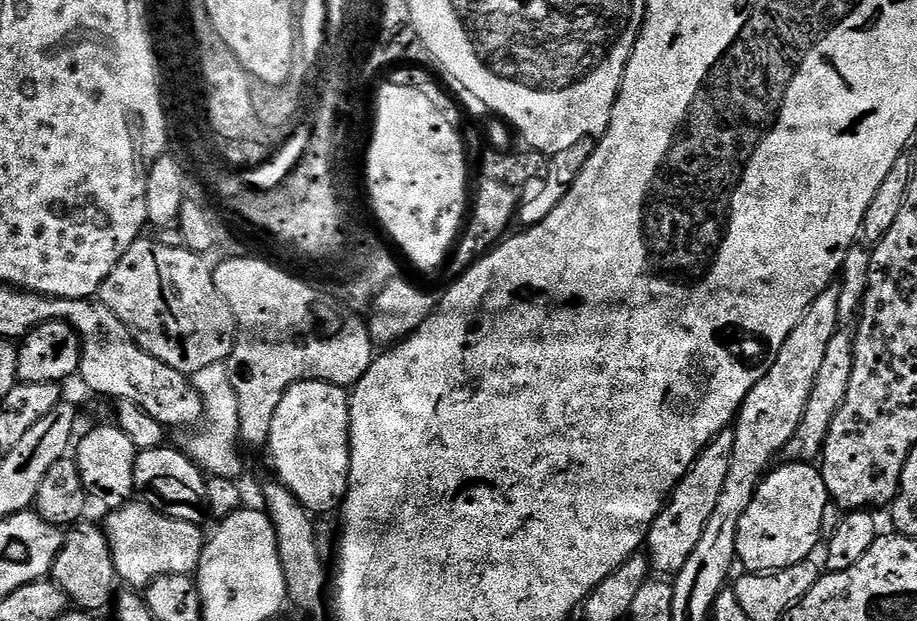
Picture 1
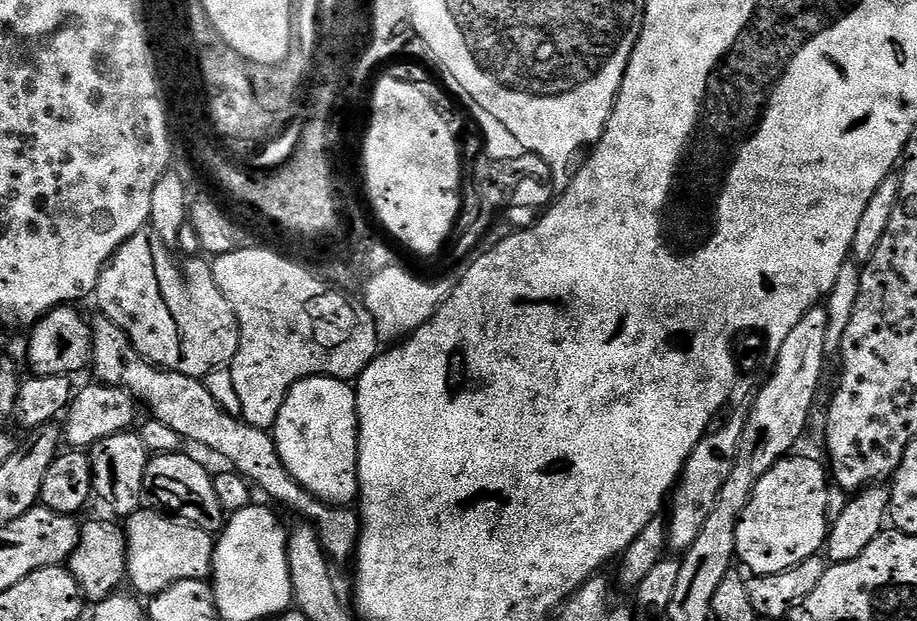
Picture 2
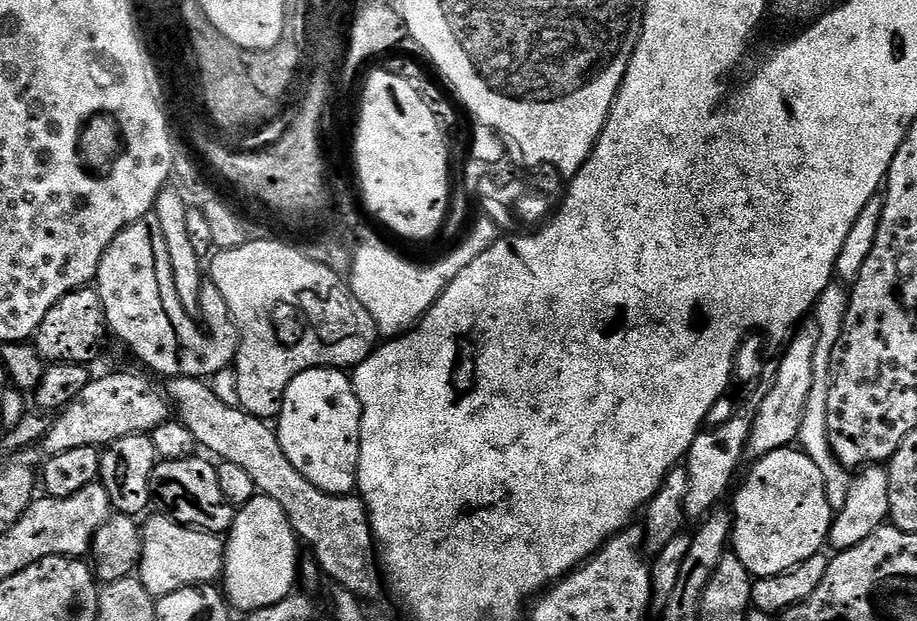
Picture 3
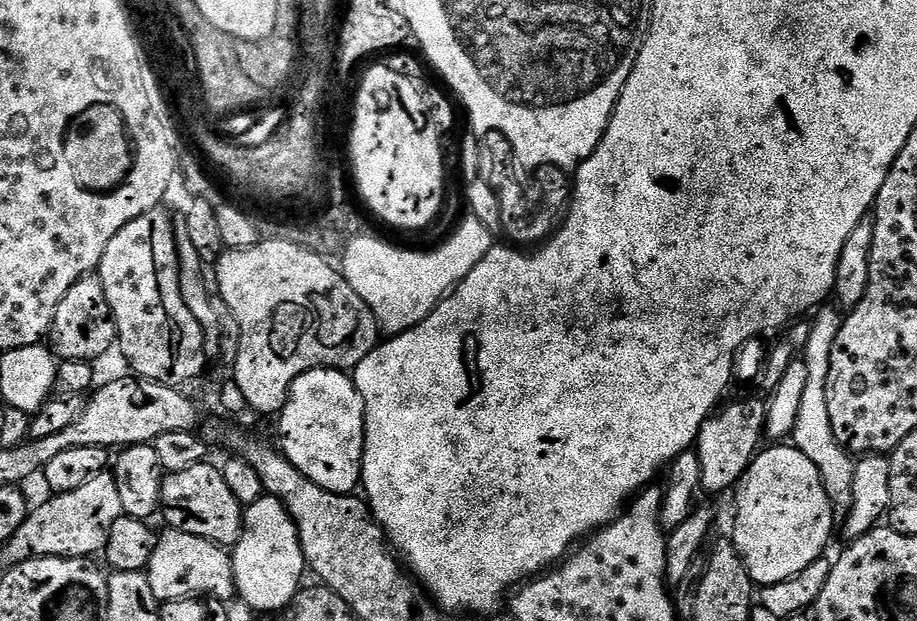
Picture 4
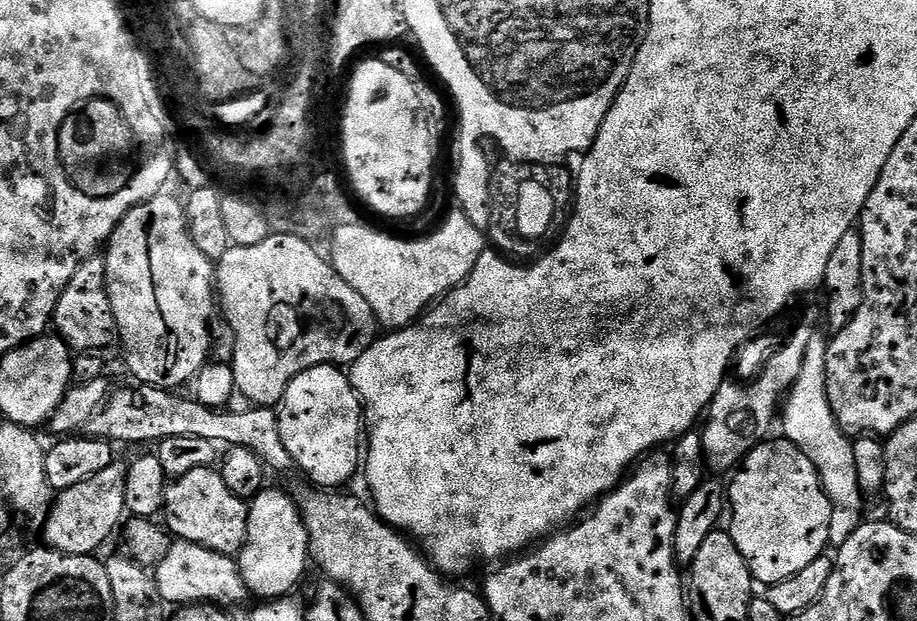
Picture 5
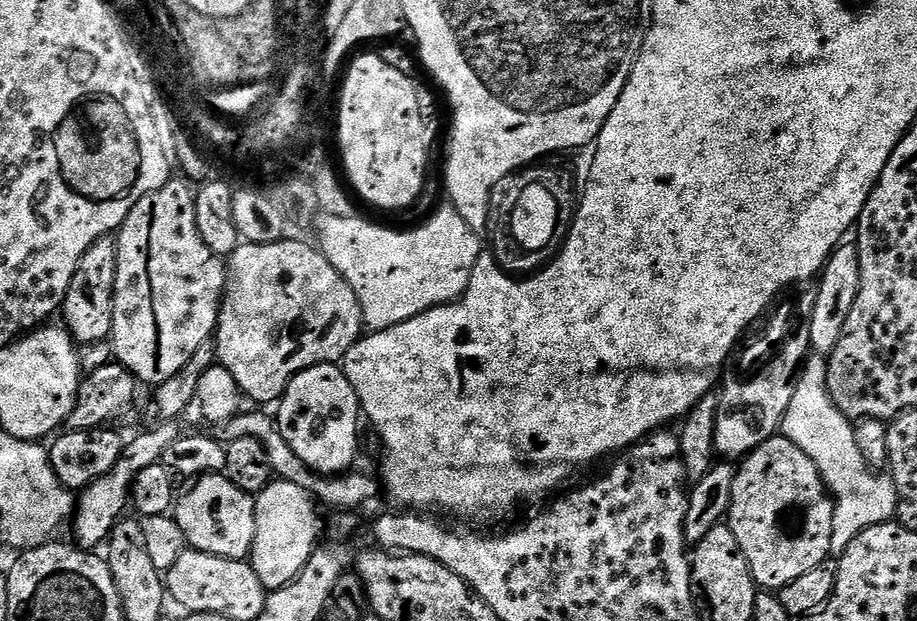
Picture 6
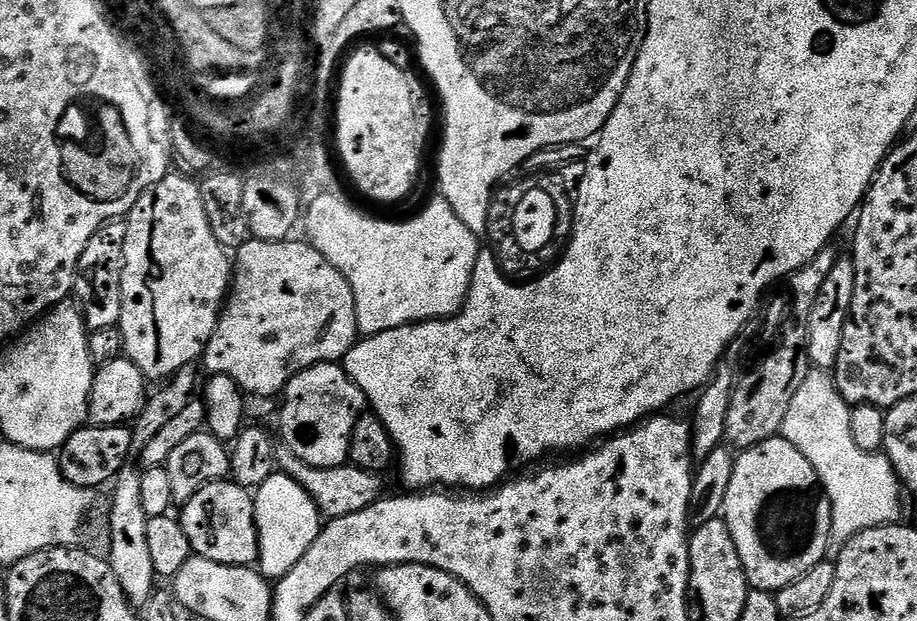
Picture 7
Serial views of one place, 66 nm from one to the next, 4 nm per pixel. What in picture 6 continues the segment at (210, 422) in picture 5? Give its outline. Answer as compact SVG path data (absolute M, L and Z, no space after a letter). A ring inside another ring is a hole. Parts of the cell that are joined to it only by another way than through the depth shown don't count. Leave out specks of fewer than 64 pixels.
M261 410L245 416L236 415L232 420L226 421L215 429L215 439L221 442L241 440L242 438L256 440L262 446L262 450L266 450L266 454L270 454L270 466L279 479L294 482L294 486L302 486L302 490L306 490L312 495L313 500L319 502L323 507L325 504L328 508L337 508L335 510L337 513L355 513L355 508L360 508L375 498L376 488L378 492L377 481L375 484L364 472L349 470L343 474L326 476L322 472L315 472L310 466L306 466L306 462L302 462L302 458L298 458L298 454L294 454L294 450L290 450L290 442L286 442L286 438L282 438L279 423L273 417L271 420L266 412Z

